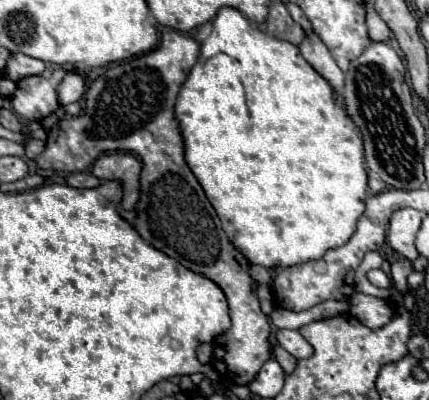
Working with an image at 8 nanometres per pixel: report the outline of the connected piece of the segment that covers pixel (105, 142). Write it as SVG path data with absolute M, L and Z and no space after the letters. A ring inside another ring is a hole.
M175 30L163 32L159 48L111 66L89 84L85 110L75 118L61 120L51 130L51 154L37 156L35 162L39 168L83 172L101 152L125 150L141 156L141 200L135 208L135 228L145 242L223 288L233 326L219 338L213 366L221 376L237 384L249 384L271 358L271 322L259 306L247 258L229 242L219 216L185 162L183 134L173 114L177 94L197 58L199 42L193 36Z

